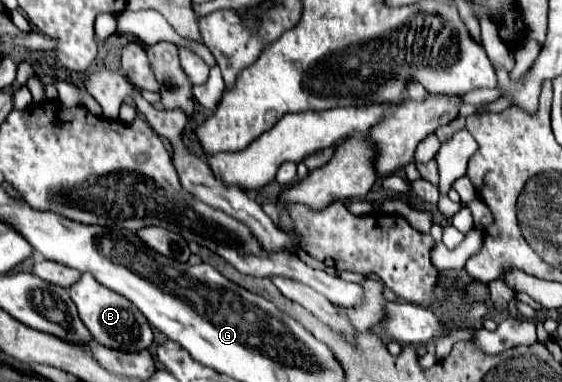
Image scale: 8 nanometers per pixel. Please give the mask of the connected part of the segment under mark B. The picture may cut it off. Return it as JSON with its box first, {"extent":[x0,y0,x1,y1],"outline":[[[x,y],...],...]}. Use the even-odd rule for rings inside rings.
{"extent":[69,273,153,351],"outline":[[[83,273],[81,279],[73,283],[73,287],[69,287],[69,295],[79,309],[81,321],[87,325],[97,343],[119,351],[139,351],[147,349],[153,343],[153,331],[145,315],[141,315],[141,311],[137,311],[137,307],[133,307],[129,299],[103,287],[89,273]]]}

